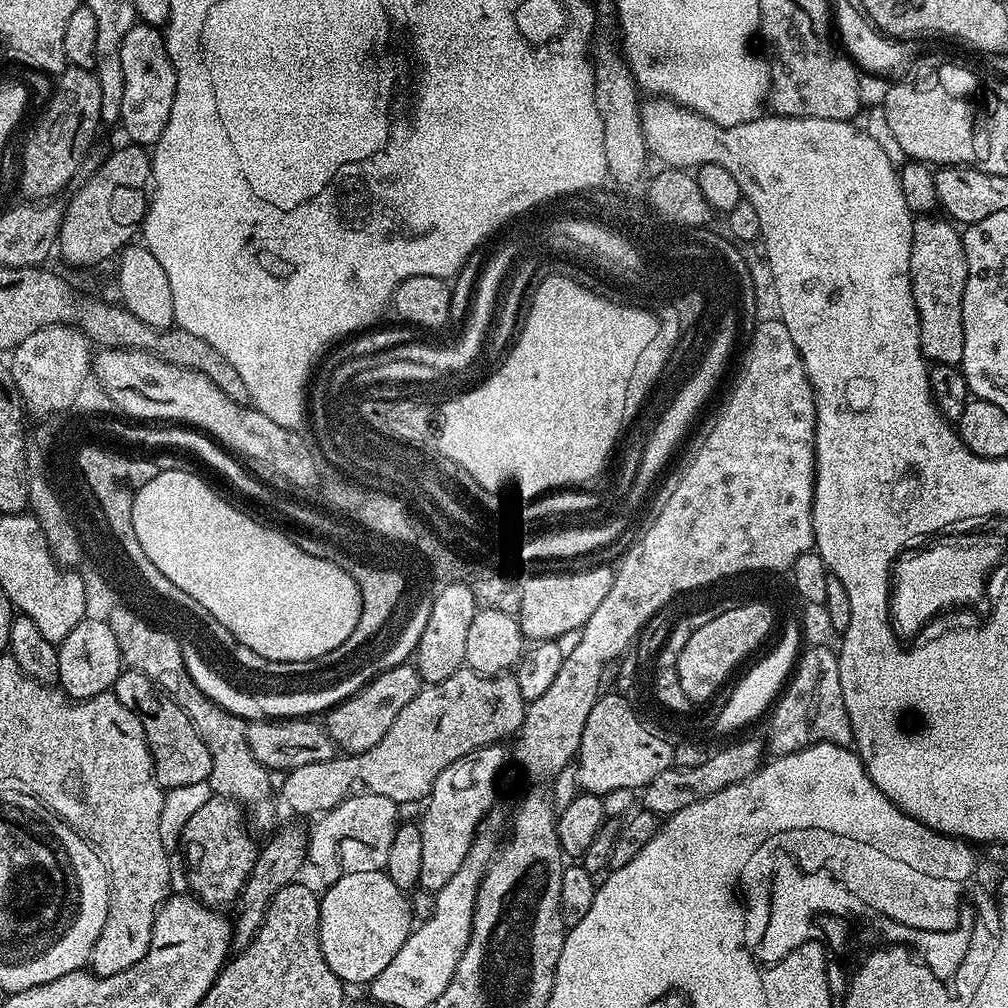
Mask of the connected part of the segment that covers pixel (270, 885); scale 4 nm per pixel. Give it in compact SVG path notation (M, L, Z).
M284 828L273 831L267 837L268 845L261 847L256 853L256 861L251 870L248 871L248 881L244 884L244 891L238 897L238 903L235 905L236 920L231 921L232 925L232 948L236 950L244 949L250 946L250 942L258 934L258 930L262 926L262 922L266 918L266 909L270 906L270 902L274 898L274 894L278 894L278 890L282 890L282 886L293 883L297 879L296 876L300 872L300 867L306 864L306 853L308 851L309 833L300 828Z

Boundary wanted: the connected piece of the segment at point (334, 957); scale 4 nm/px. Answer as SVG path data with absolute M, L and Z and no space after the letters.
M387 871L372 873L354 873L346 874L338 878L337 881L329 883L319 897L320 901L320 949L326 958L326 966L330 966L330 970L334 970L334 974L338 979L344 981L345 985L364 984L371 985L374 978L378 978L378 974L382 974L382 970L386 970L386 966L390 966L390 962L394 962L394 954L398 954L398 950L402 950L402 946L406 942L406 938L412 933L414 921L412 921L412 908L408 905L405 889L394 886L394 882L388 877Z

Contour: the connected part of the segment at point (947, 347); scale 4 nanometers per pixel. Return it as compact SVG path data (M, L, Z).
M920 214L912 222L912 245L910 246L910 278L912 293L920 323L920 349L924 359L932 364L959 365L962 358L962 294L966 290L968 267L964 253L964 238L951 219L939 220L936 214Z

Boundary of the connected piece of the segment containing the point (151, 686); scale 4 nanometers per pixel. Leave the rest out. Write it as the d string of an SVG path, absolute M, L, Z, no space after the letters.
M124 670L116 679L114 694L118 698L118 702L122 702L122 706L126 706L126 710L130 710L138 718L138 722L142 722L142 730L146 734L146 742L152 755L152 765L156 771L156 780L161 788L167 790L189 786L208 779L212 765L210 750L206 750L206 742L202 742L202 738L194 730L190 718L186 718L184 711L178 707L175 700L167 692L157 688L153 680L146 678L146 674Z

